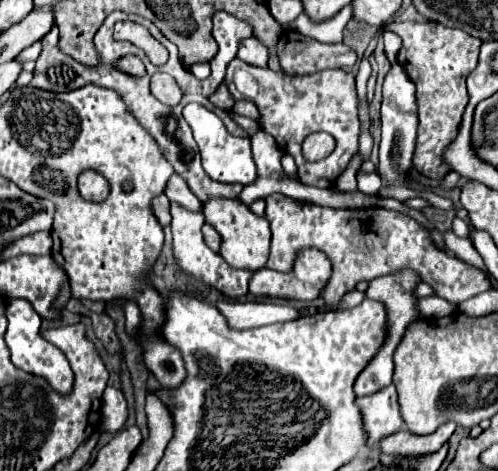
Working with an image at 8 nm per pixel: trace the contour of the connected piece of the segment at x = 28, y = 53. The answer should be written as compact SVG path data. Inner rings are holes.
M35 42L35 44L31 44L27 50L23 50L15 60L21 60L21 64L23 64L23 62L27 62L27 60L37 60L39 54L41 54L41 42Z

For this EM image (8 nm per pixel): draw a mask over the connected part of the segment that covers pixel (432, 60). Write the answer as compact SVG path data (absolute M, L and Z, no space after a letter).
M391 22L385 26L385 30L393 30L401 36L403 46L399 50L397 62L405 68L417 90L419 126L413 166L427 178L443 178L449 172L449 166L441 162L441 152L457 134L461 114L469 100L465 78L477 66L481 40L469 36L459 28L447 28L437 22Z

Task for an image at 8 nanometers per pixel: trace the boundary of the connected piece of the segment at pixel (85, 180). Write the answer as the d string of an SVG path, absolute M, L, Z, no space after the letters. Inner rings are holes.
M82 172L78 177L78 190L81 196L88 201L103 202L109 196L107 180L97 172Z

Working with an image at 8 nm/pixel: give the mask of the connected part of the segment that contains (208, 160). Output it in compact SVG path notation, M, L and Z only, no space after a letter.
M187 104L183 108L183 118L187 120L187 124L193 130L195 142L197 142L199 152L201 152L203 168L213 180L217 180L217 182L239 182L243 186L257 180L257 166L253 162L253 156L251 156L249 138L231 136L226 127L223 126L223 122L211 110L207 110L201 104Z

